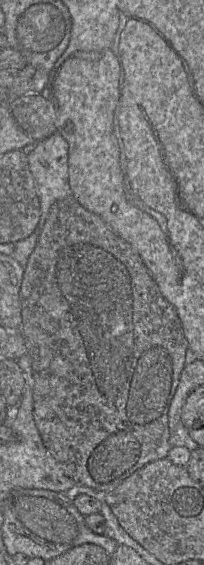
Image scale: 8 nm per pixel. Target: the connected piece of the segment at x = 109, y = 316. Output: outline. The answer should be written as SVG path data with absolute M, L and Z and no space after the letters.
M72 195L57 200L24 269L20 291L21 333L31 358L34 377L33 418L43 444L61 471L77 486L88 487L99 494L114 490L127 477L147 463L166 458L169 443L168 410L184 368L188 342L175 308L163 297L139 254L117 235L98 215L84 208Z

